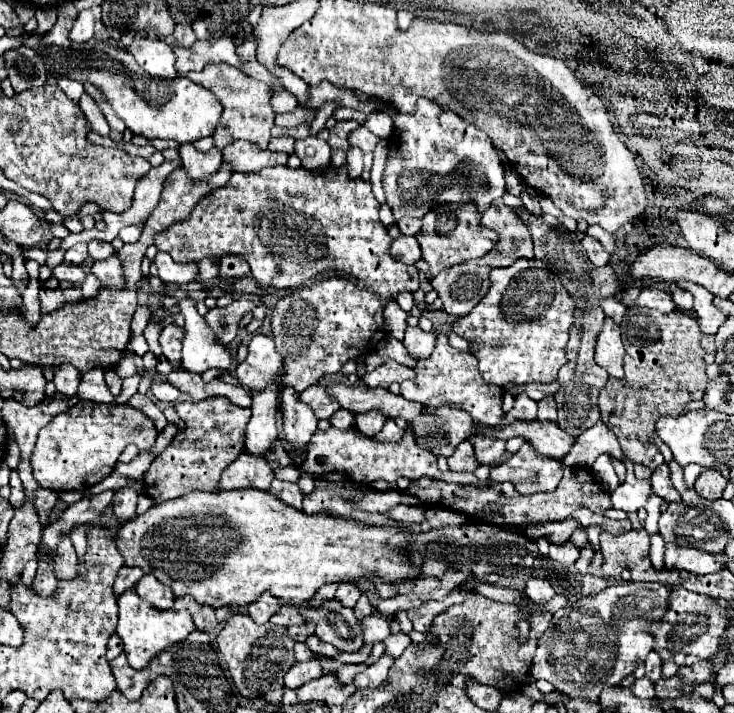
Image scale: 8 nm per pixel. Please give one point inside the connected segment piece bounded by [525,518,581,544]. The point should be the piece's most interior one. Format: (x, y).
(556, 532)

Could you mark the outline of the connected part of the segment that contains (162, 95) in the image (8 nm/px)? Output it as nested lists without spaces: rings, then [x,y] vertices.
[[[63,2],[63,6],[59,6],[59,24],[45,32],[39,42],[37,54],[43,58],[49,72],[57,72],[57,76],[69,76],[71,80],[81,84],[97,86],[103,94],[103,100],[117,112],[127,130],[131,130],[135,136],[143,136],[147,140],[177,140],[181,144],[187,144],[215,134],[223,108],[209,90],[203,90],[203,86],[183,76],[175,80],[151,78],[147,72],[141,70],[135,58],[131,58],[131,54],[117,44],[85,42],[83,48],[79,44],[69,44],[69,40],[65,38],[69,36],[69,28],[75,16],[77,10],[73,2]]]

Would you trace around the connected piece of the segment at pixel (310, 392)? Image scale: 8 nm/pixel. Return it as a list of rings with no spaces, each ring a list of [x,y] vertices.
[[[321,382],[309,386],[305,392],[301,392],[301,400],[305,404],[309,404],[321,420],[323,418],[331,418],[341,408],[339,402],[333,396],[327,394],[327,388]]]

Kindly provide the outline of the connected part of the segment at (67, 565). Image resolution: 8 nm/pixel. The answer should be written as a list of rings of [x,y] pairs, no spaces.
[[[63,538],[63,542],[57,546],[57,556],[55,556],[55,576],[59,582],[69,582],[73,580],[77,574],[77,556],[75,556],[75,548],[71,544],[69,538]]]

